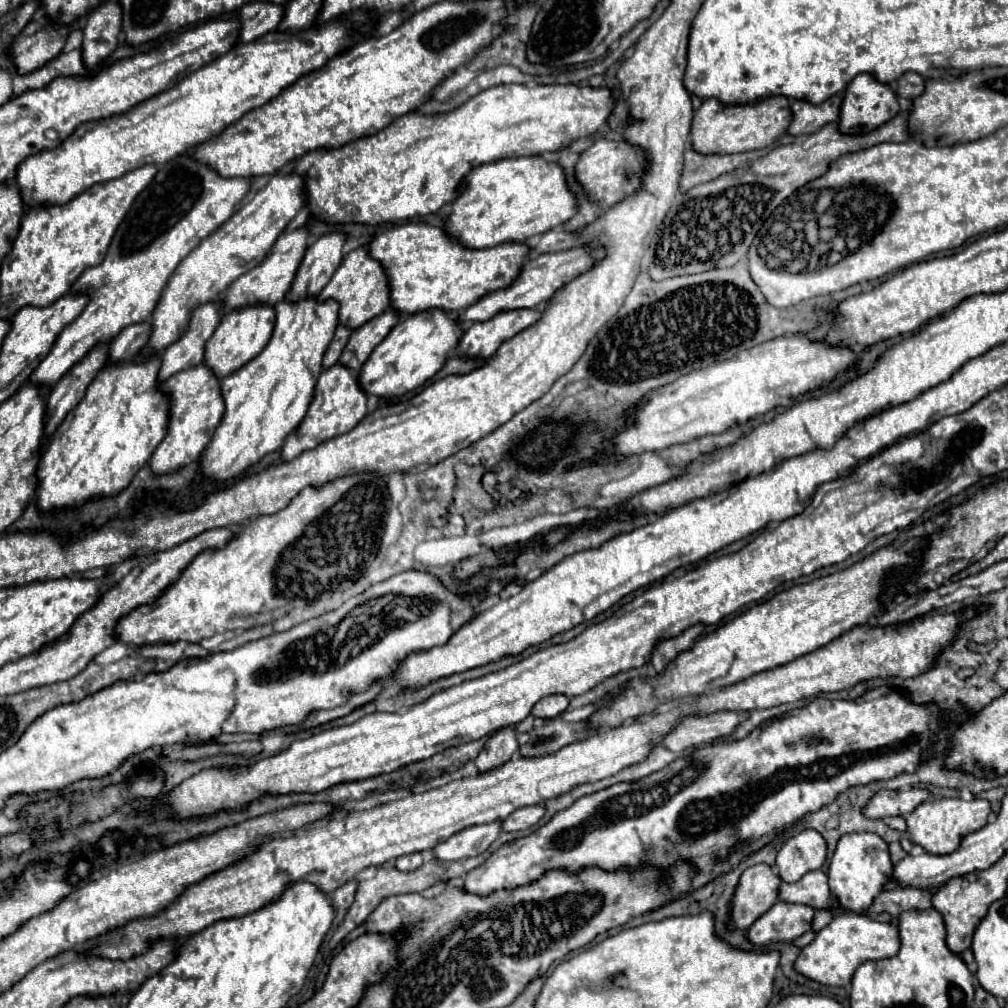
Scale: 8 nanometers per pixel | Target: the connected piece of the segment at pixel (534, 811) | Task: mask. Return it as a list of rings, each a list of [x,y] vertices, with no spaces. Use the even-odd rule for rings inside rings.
[[[542,804],[518,808],[516,812],[512,812],[512,814],[504,820],[504,830],[506,830],[506,832],[526,830],[526,828],[530,828],[530,826],[536,826],[536,824],[542,820],[544,814],[546,814],[546,808],[544,808]]]

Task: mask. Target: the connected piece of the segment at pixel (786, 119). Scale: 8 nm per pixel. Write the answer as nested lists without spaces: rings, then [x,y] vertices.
[[[770,96],[756,104],[722,104],[716,98],[704,100],[694,112],[690,140],[698,152],[704,154],[730,154],[744,150],[766,148],[788,132],[792,122],[790,100],[786,96]]]

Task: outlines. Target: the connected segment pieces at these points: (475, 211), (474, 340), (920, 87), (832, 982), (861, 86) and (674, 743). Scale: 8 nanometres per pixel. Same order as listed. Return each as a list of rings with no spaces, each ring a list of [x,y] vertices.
[[[520,156],[514,160],[498,160],[474,168],[474,172],[470,172],[470,176],[464,180],[458,200],[452,204],[446,230],[468,248],[488,248],[502,242],[526,242],[532,236],[566,224],[576,212],[578,200],[568,188],[564,168],[558,162],[548,162],[540,156]]]
[[[520,308],[520,310],[504,310],[498,312],[494,318],[484,322],[474,322],[468,326],[460,340],[460,348],[468,356],[482,356],[490,358],[500,348],[500,344],[524,328],[538,322],[542,310],[538,308]]]
[[[906,72],[904,76],[900,76],[898,84],[896,84],[896,94],[904,96],[904,98],[918,98],[924,92],[924,78],[916,72]]]
[[[844,912],[842,916],[832,918],[832,922],[822,928],[808,946],[802,948],[796,960],[796,970],[826,986],[848,986],[860,964],[896,956],[898,948],[900,936],[896,922],[878,922],[866,914]]]
[[[860,74],[846,88],[840,108],[840,132],[866,134],[898,112],[900,104],[892,86],[878,84],[870,74]]]
[[[712,712],[706,716],[700,714],[682,716],[678,726],[662,738],[662,746],[672,752],[682,752],[690,746],[708,744],[716,738],[728,736],[742,718],[744,718],[742,712]]]

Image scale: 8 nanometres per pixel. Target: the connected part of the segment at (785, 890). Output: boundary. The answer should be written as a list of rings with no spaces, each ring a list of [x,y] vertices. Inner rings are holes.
[[[814,870],[794,884],[780,886],[780,900],[794,904],[808,904],[812,908],[830,908],[832,894],[824,870]]]

